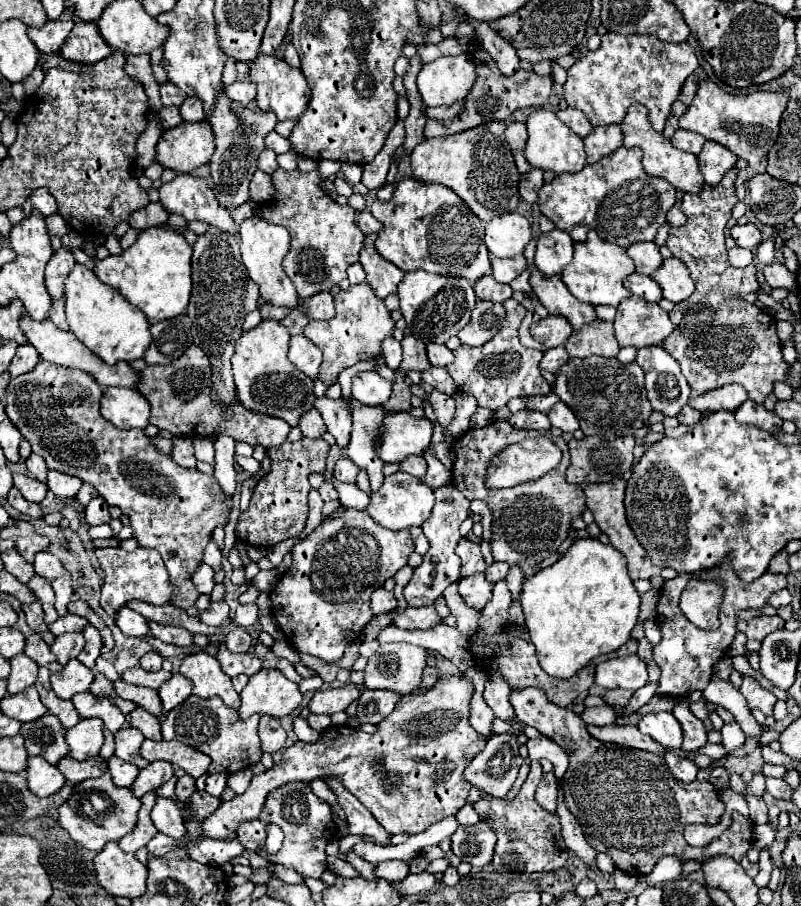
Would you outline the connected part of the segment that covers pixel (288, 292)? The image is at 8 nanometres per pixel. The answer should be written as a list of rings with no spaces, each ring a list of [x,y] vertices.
[[[256,215],[246,219],[240,225],[240,251],[242,251],[242,261],[246,265],[248,275],[252,281],[260,287],[260,297],[276,307],[288,307],[296,309],[298,305],[298,293],[292,287],[292,281],[286,277],[282,261],[290,249],[290,235],[284,227],[266,223],[264,219],[258,219]]]

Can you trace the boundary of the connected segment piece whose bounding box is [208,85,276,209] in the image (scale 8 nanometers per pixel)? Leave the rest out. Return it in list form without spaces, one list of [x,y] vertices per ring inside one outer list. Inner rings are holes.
[[[224,85],[220,93],[216,95],[214,107],[208,113],[210,125],[214,125],[216,133],[216,151],[212,155],[210,167],[212,167],[212,189],[216,191],[218,203],[226,209],[234,209],[250,199],[248,195],[248,183],[252,181],[252,175],[256,171],[258,155],[264,151],[264,137],[276,127],[276,115],[272,113],[260,113],[252,111],[248,107],[242,107],[240,103],[234,103],[226,97]]]

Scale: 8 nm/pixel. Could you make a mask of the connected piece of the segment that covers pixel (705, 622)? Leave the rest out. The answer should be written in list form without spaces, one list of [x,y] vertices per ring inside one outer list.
[[[690,579],[680,595],[680,609],[696,627],[718,627],[722,599],[724,585],[720,581]]]

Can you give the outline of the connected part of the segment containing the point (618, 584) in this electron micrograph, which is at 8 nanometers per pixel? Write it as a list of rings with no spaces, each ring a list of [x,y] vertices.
[[[592,537],[576,539],[554,565],[528,577],[522,587],[522,609],[530,639],[536,645],[538,661],[546,673],[560,679],[572,677],[594,657],[620,649],[630,639],[630,631],[638,623],[638,607],[640,593],[628,575],[624,555],[610,543],[604,545]]]

